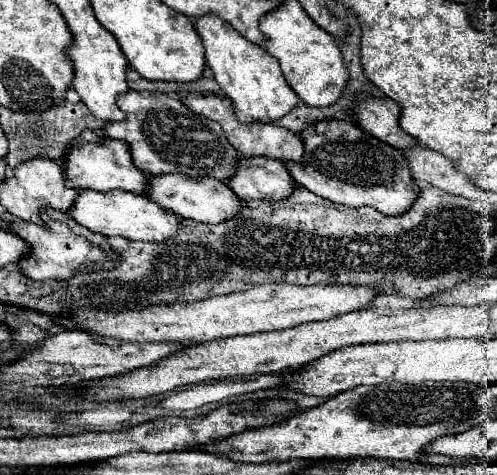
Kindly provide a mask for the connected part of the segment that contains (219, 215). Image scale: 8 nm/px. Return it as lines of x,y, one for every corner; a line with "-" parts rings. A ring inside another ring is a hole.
182,173
150,175
146,197
156,201
156,205
160,205
162,209
172,211
182,219
194,219
198,223
222,223
226,219
232,219
238,215
238,209
242,205
242,201
234,195
234,191
226,183
214,181
212,177
192,179

